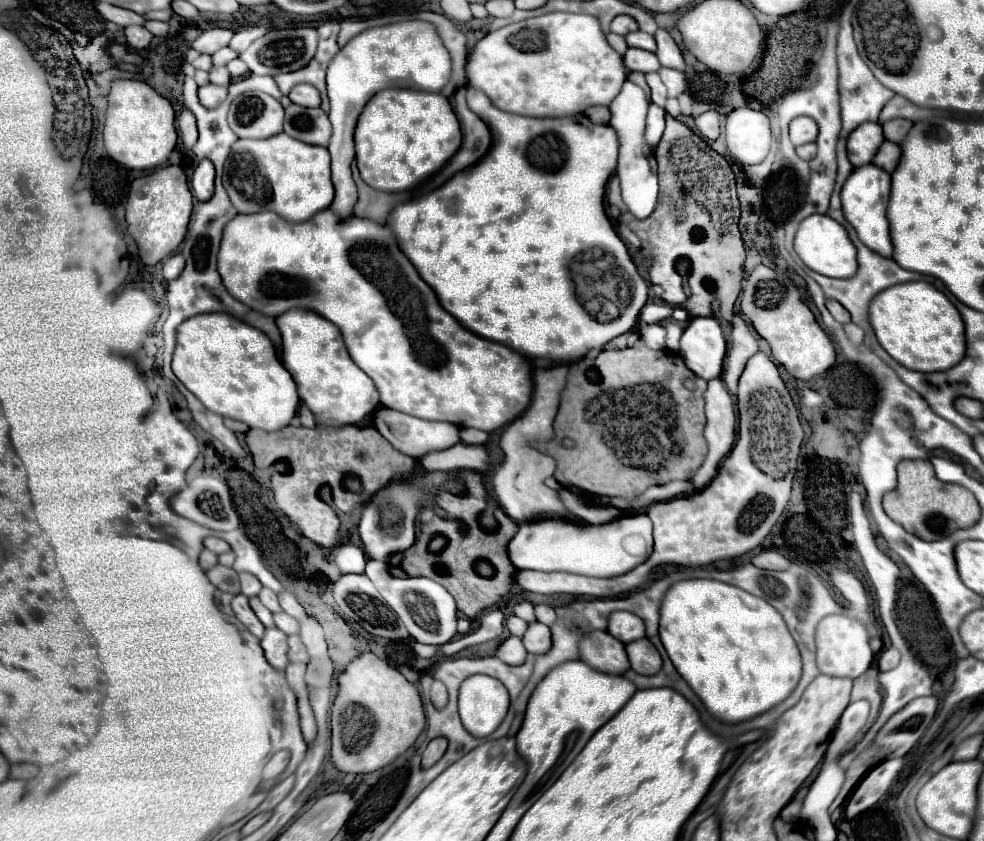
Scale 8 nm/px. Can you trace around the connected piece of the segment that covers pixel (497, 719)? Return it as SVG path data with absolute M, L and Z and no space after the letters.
M476 674L460 686L460 718L464 728L476 738L490 736L502 724L508 704L506 686L496 678Z

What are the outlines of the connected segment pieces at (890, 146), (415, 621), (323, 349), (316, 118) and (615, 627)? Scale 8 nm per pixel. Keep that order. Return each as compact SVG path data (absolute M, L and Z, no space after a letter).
M886 140L886 142L882 144L882 148L878 150L878 154L874 156L872 162L874 162L878 168L882 168L882 170L886 170L888 174L892 174L894 168L898 166L900 156L902 156L900 146L894 144L894 142L888 142L888 140Z
M368 560L366 576L374 582L374 586L380 592L384 604L400 616L400 620L404 622L408 632L418 642L442 646L448 640L452 640L452 636L456 634L458 610L456 610L454 598L448 594L448 590L444 586L440 586L434 580L424 578L424 576L418 576L418 578L410 578L410 576L408 578L396 578L396 576L390 576L388 564L378 562L378 560Z
M290 310L276 318L282 334L282 362L298 384L298 394L320 424L348 426L372 414L378 402L374 382L352 362L342 334L334 324L310 310Z
M290 104L286 108L284 132L306 144L328 146L328 140L332 136L332 126L328 114L322 108L302 108Z
M612 612L608 620L608 632L622 640L624 644L640 640L646 636L646 626L642 624L642 618L634 616L632 612Z

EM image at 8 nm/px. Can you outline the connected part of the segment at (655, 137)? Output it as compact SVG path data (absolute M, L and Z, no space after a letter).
M650 104L650 112L648 112L648 124L646 124L646 142L650 146L656 146L662 138L664 132L664 110L656 104Z

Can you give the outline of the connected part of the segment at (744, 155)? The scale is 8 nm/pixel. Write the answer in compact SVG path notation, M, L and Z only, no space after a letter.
M736 108L726 116L728 154L740 164L760 164L772 146L770 120L764 112Z

